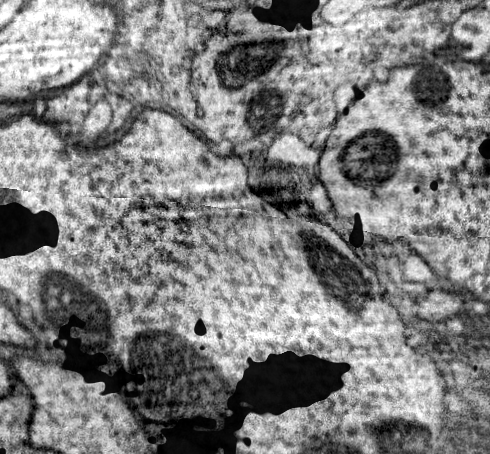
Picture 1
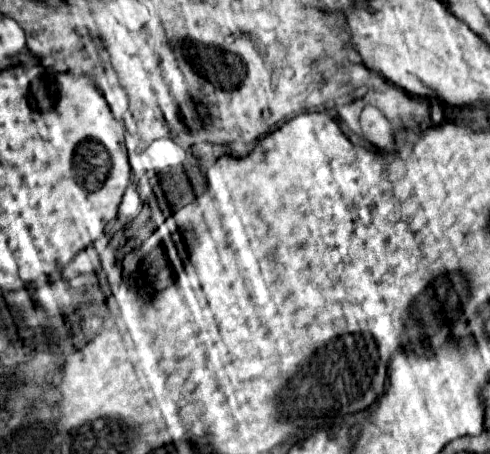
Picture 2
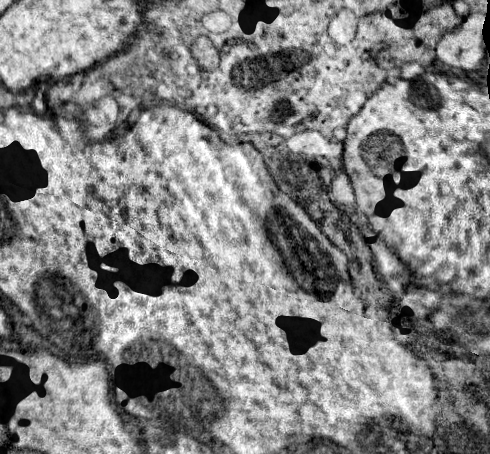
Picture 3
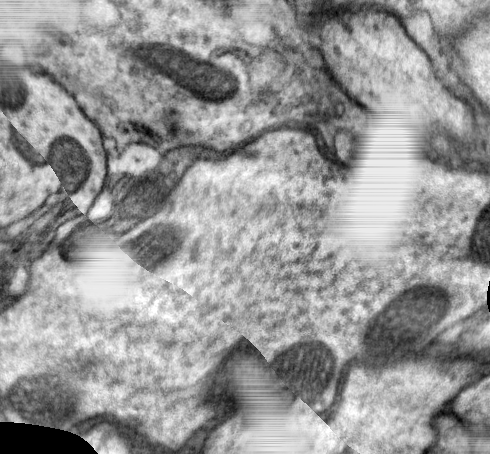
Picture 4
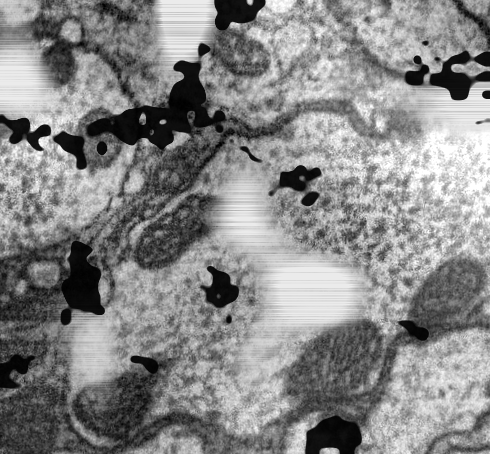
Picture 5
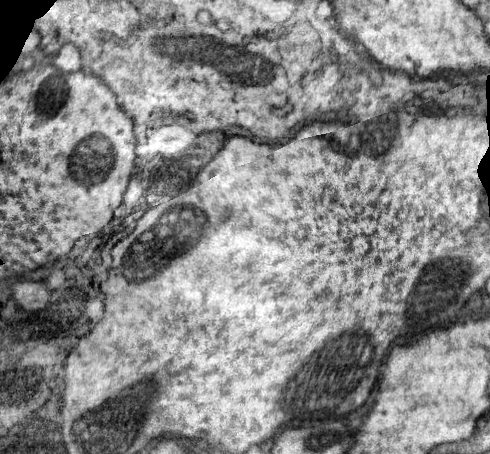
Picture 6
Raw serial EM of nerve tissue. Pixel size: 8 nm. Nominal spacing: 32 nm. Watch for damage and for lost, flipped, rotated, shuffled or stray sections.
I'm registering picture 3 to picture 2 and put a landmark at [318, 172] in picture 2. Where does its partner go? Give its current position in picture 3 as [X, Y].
[156, 163]

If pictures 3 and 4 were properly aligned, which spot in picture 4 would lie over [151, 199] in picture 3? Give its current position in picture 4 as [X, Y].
[290, 218]

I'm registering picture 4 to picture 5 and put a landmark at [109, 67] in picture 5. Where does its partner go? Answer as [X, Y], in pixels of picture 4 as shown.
[61, 92]

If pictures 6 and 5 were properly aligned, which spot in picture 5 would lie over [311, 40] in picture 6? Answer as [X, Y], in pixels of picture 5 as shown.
[304, 35]

